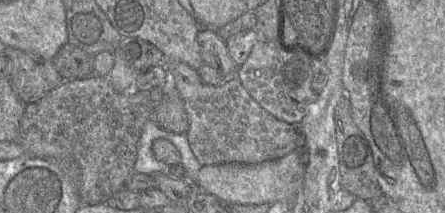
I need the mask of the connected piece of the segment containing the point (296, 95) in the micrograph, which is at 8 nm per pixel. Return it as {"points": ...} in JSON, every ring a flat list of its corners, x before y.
{"points":[[260,39,252,48,247,60,238,67,236,75,249,95,267,112,288,124,300,124,309,107,318,99,312,88,312,63,302,53,286,52,276,42]]}

